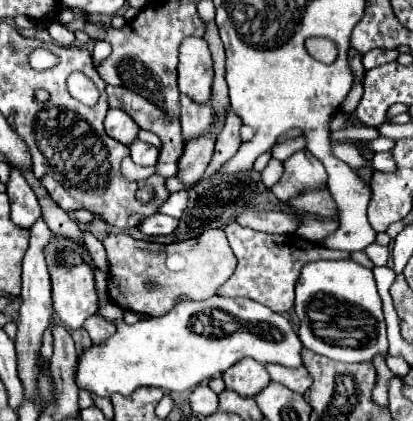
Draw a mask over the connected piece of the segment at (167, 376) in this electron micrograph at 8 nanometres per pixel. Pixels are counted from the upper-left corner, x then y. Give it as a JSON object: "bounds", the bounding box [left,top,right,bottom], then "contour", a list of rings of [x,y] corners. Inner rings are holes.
{"bounds":[76,294,304,396],"contour":[[[216,294],[206,300],[192,300],[180,296],[178,304],[168,314],[136,324],[126,324],[124,311],[113,303],[100,308],[100,315],[115,323],[116,334],[104,344],[86,350],[76,370],[78,388],[98,396],[112,396],[114,392],[128,396],[136,386],[186,392],[224,374],[246,356],[262,364],[280,364],[288,368],[300,368],[304,364],[302,342],[290,320],[250,298]]]}

